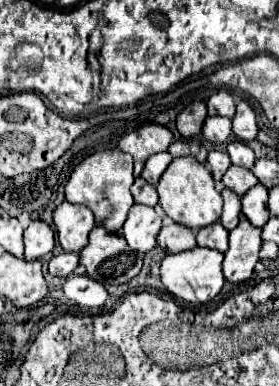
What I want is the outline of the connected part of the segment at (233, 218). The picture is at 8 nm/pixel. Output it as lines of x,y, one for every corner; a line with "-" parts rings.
228,188
222,190
222,198
224,198
224,212
222,212
220,222
222,222
222,226
224,226
226,230
232,230
232,228
236,228
236,224
238,224
240,198
238,198
232,190
228,190

